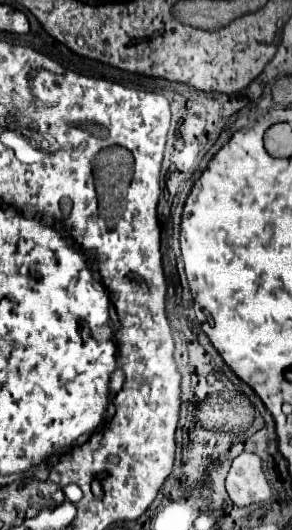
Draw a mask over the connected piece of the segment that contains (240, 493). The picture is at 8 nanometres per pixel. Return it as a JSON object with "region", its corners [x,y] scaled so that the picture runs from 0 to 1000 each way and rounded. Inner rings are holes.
{"region":[[[836,851],[801,866],[774,898],[774,925],[788,943],[815,955],[925,943],[932,928],[884,858]]]}

